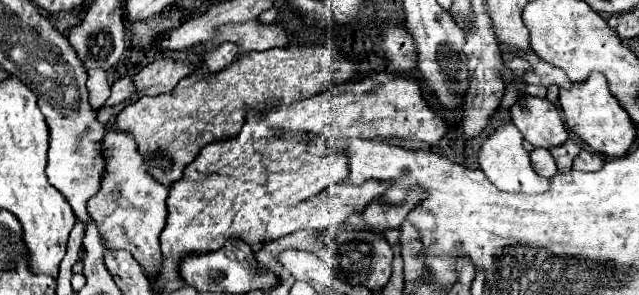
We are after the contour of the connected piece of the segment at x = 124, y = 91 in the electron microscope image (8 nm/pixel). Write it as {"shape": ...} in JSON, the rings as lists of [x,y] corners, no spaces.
{"shape":[[[132,75],[118,79],[118,81],[112,85],[112,95],[108,97],[108,101],[106,101],[104,106],[112,107],[112,105],[122,103],[124,99],[128,99],[128,97],[134,93],[134,89],[136,89],[136,87],[134,87],[134,77],[132,77]]]}

